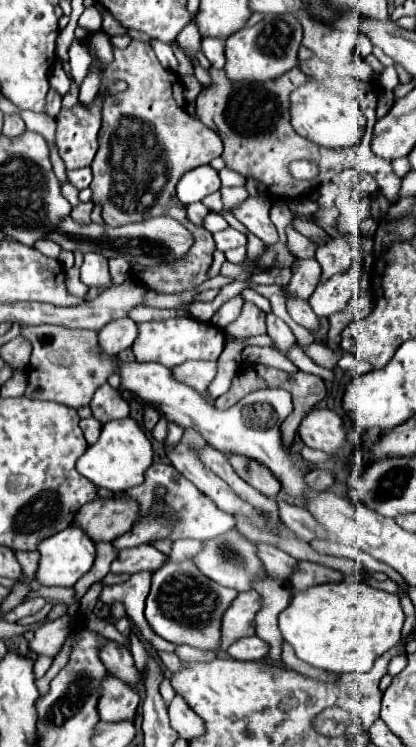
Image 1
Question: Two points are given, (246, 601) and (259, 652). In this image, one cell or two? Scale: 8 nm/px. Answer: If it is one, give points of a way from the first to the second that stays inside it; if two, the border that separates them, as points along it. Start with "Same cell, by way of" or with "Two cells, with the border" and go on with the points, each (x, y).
Two cells, with the border (225, 655), (227, 648), (229, 648), (229, 646), (231, 646), (232, 643), (235, 643), (237, 640), (239, 640), (239, 638), (256, 635)

